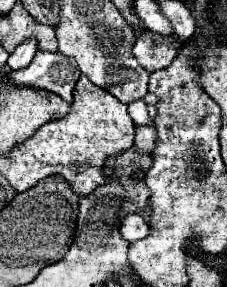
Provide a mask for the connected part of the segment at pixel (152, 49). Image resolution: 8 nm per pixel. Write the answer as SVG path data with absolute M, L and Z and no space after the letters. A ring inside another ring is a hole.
M152 30L146 32L136 32L136 44L132 48L134 58L140 62L142 68L146 68L148 72L154 70L162 70L166 66L172 64L172 60L176 58L176 46L174 42L178 42L178 36L168 36L162 38L160 34L154 34Z

